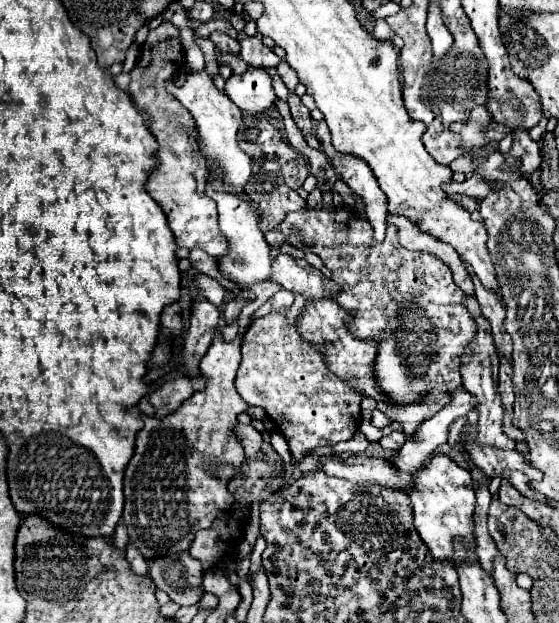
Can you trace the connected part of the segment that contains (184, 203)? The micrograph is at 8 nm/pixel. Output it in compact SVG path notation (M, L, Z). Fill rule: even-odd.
M162 21L160 27L150 29L146 41L140 47L140 59L130 71L130 97L150 117L150 131L158 141L158 151L154 155L156 169L148 177L146 191L162 207L178 247L200 247L212 257L222 257L228 243L218 229L216 203L206 197L204 191L208 167L204 157L198 153L192 115L176 101L176 97L166 91L166 81L172 81L182 67L180 51L180 29L170 21Z

